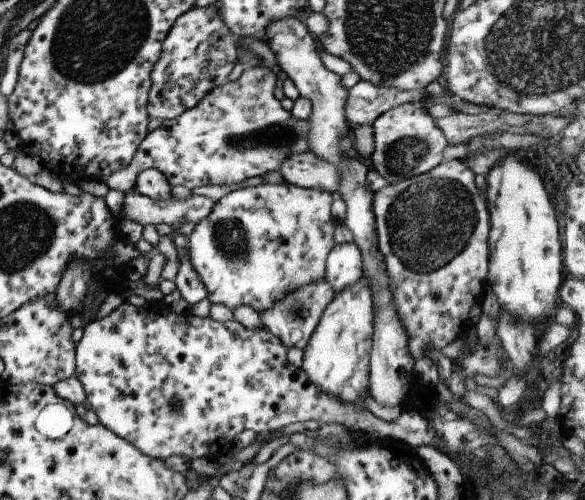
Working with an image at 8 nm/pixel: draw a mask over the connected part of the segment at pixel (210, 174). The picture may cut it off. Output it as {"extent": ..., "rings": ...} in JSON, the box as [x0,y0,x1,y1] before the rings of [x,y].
{"extent":[104,65,310,192],"rings":[[[245,65],[239,78],[213,88],[180,116],[164,119],[140,142],[130,164],[112,172],[104,183],[110,190],[128,192],[135,176],[149,168],[163,174],[170,186],[182,184],[189,189],[205,184],[230,186],[246,178],[278,172],[288,156],[310,153],[306,140],[308,122],[296,120],[282,108],[272,94],[278,83],[271,69]]]}

